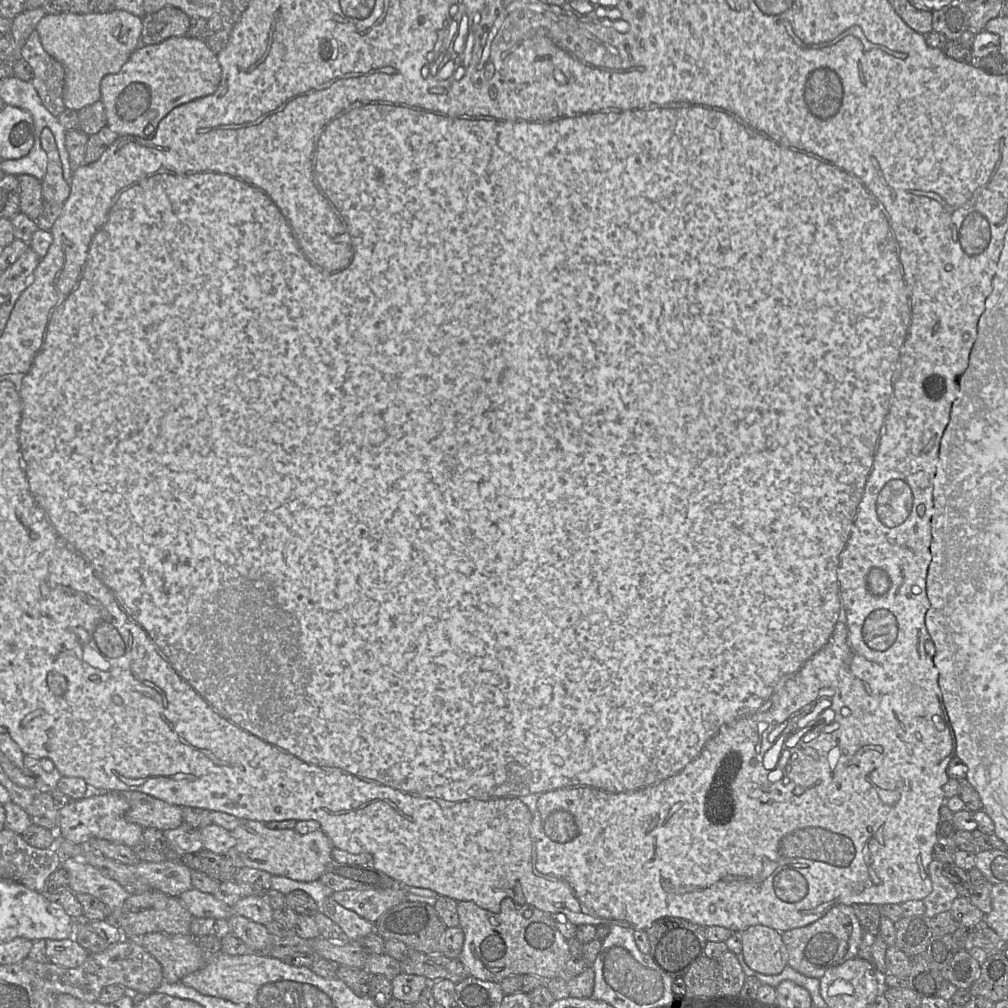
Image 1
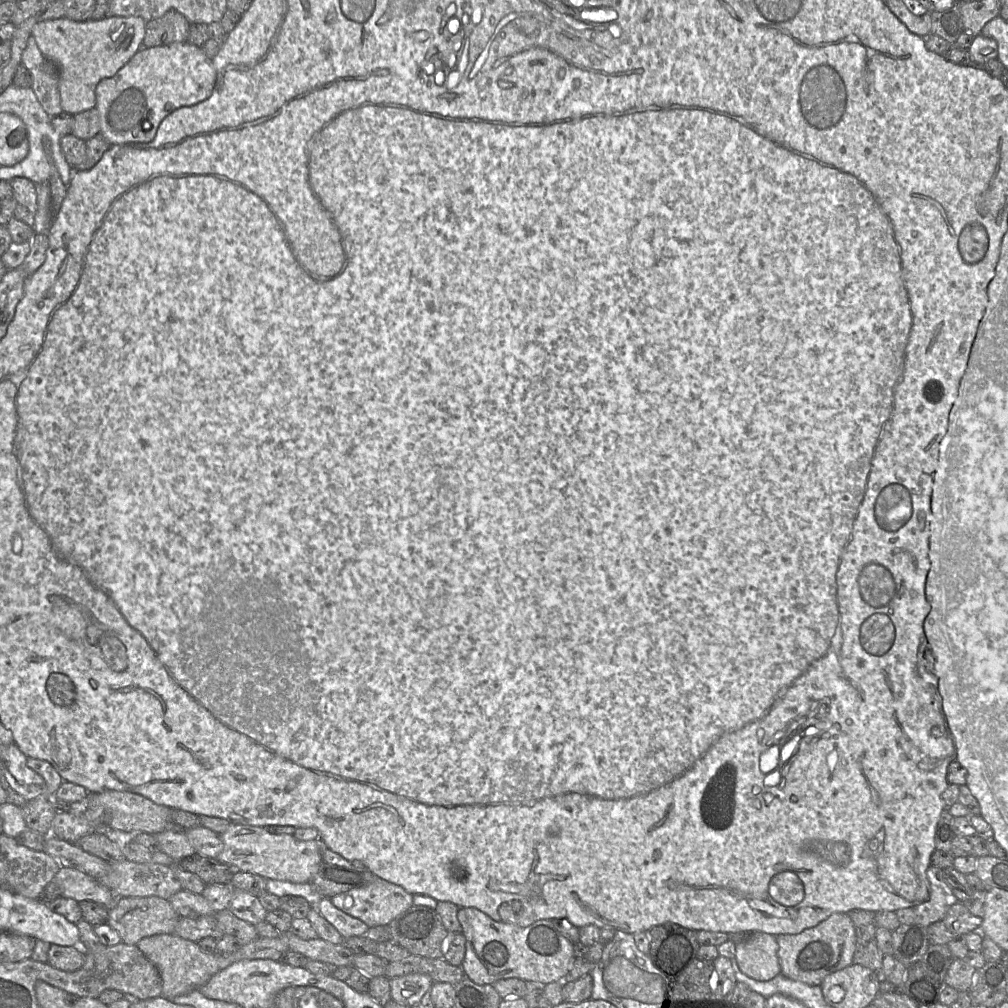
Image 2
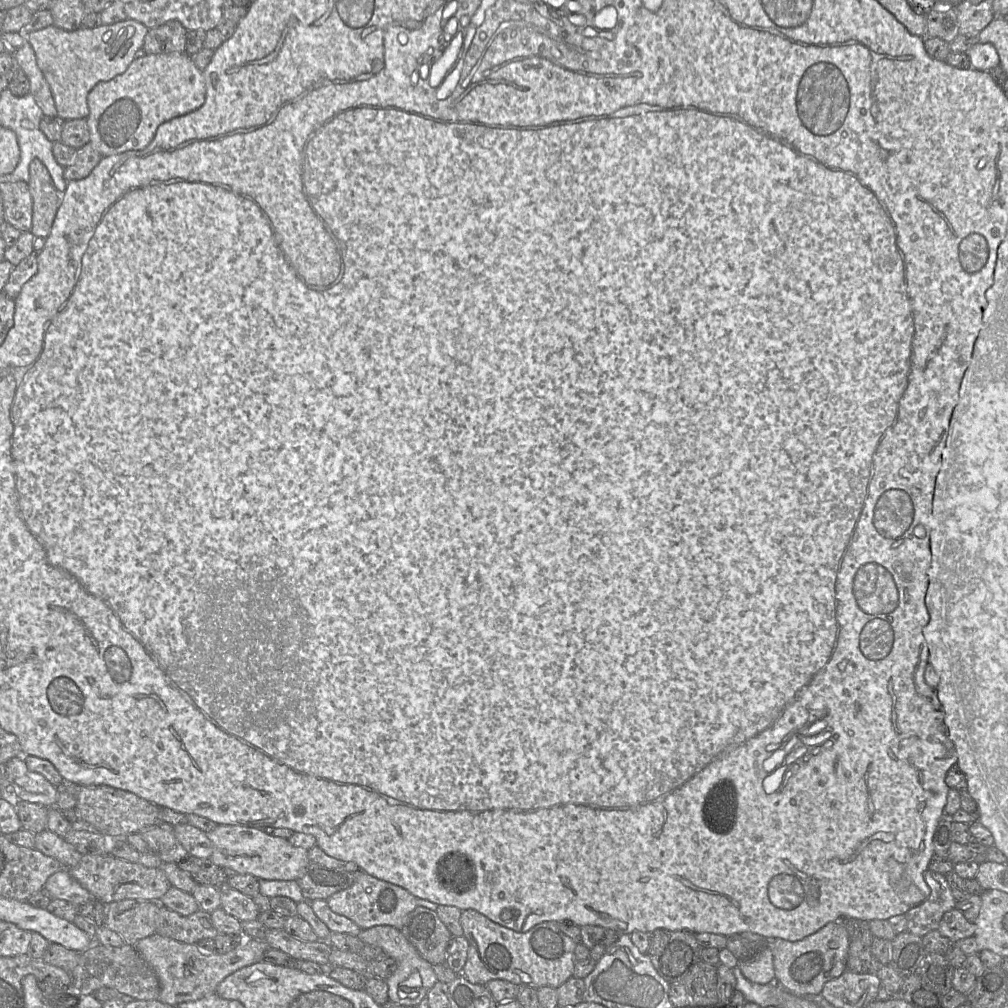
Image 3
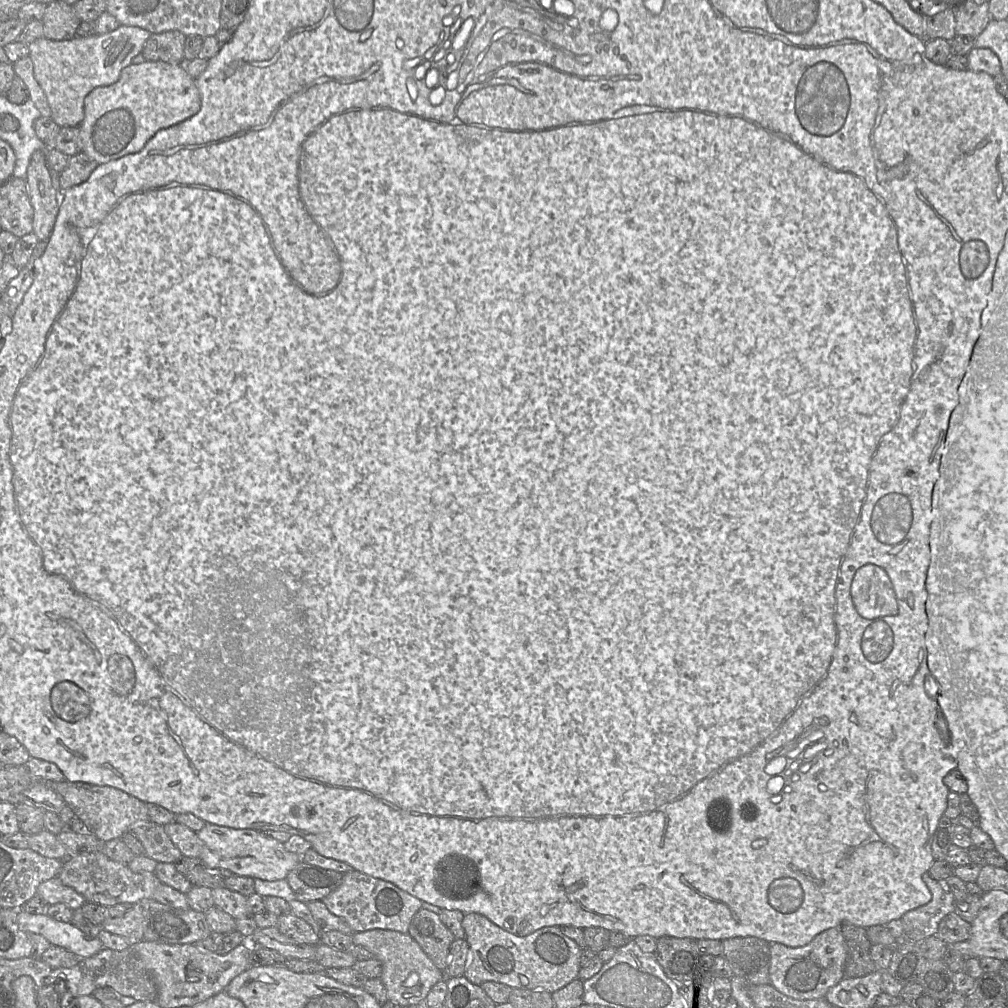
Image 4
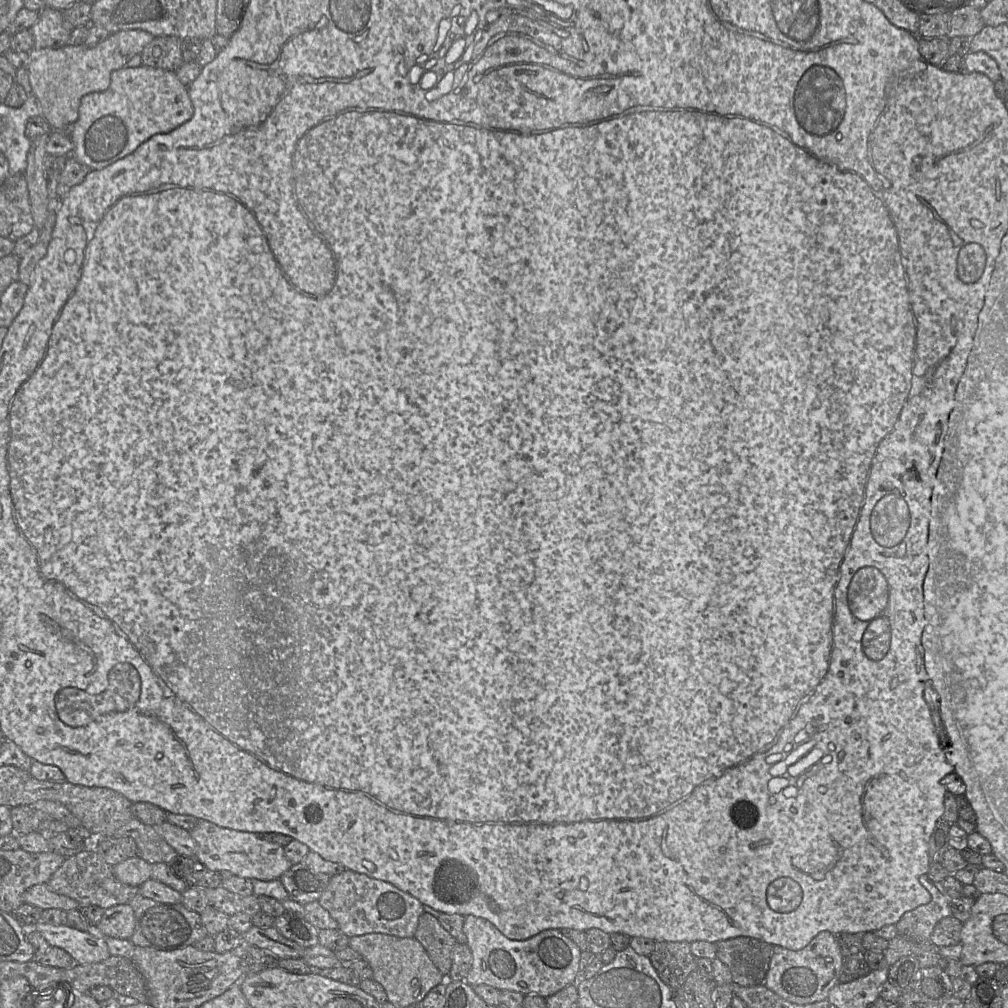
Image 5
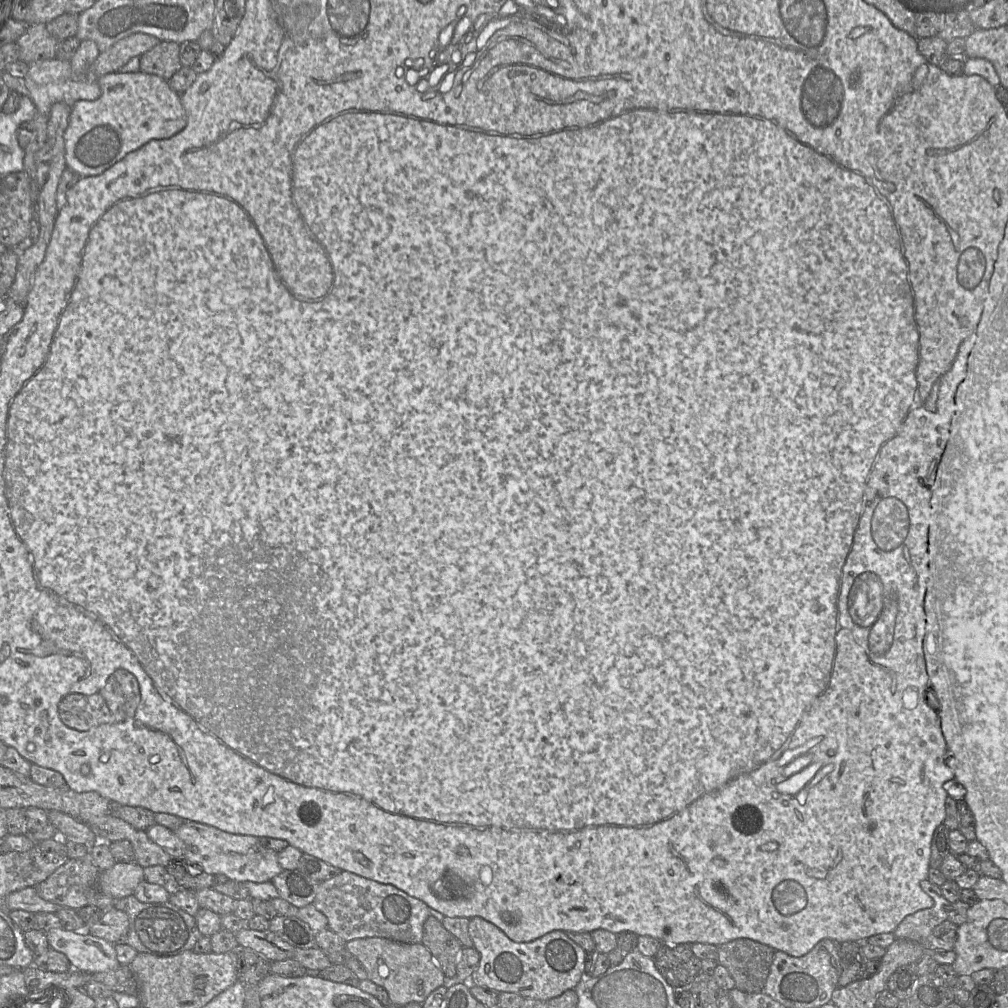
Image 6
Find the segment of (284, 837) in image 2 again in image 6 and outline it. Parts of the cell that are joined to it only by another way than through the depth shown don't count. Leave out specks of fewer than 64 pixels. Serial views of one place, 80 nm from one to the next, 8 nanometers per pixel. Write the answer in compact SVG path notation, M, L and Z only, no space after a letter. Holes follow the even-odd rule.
M184 821L174 832L184 843L184 859L201 865L208 874L223 874L241 883L263 883L283 871L278 862L278 852L263 846L255 836L233 834L194 821Z

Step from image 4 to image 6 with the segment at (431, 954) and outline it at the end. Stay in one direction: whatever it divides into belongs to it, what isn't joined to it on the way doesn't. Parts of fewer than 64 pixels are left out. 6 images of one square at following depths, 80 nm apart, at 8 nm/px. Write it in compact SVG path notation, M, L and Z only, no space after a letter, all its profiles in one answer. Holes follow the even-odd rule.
M429 916L424 923L422 944L430 951L446 978L456 976L456 966L463 946L433 916Z

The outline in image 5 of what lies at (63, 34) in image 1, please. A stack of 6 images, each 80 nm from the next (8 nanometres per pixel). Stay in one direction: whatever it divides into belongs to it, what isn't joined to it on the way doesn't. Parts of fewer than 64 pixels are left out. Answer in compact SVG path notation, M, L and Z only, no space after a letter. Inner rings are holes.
M123 30L110 34L95 47L65 45L61 48L33 48L29 52L28 74L32 94L38 102L41 115L52 130L69 129L77 121L82 97L103 92L111 83L111 74L123 68L135 55L141 54L154 36L144 30Z

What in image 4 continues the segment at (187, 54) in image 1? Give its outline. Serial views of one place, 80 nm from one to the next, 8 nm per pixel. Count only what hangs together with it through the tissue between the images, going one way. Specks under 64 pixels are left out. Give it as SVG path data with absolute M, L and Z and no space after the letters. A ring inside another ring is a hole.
M144 61L125 67L119 79L108 86L93 89L84 99L84 118L79 124L82 152L98 164L118 159L143 149L161 129L168 128L195 115L201 108L201 97L195 79L181 64L162 61Z

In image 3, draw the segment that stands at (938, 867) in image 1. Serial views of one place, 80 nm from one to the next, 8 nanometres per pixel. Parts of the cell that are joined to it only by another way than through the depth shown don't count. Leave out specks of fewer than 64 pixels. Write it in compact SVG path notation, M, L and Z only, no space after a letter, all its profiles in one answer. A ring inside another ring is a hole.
M928 869L924 878L931 891L929 897L905 913L907 930L919 937L937 930L943 915L955 908L957 903L945 875Z

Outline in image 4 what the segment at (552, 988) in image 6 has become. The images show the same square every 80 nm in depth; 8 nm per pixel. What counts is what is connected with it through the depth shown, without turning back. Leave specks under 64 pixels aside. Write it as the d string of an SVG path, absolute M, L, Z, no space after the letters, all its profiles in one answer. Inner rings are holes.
M479 913L464 914L462 927L470 946L470 960L464 975L474 984L493 981L506 984L512 988L528 990L546 990L555 992L576 978L579 978L581 947L566 936L559 926L545 926L526 936L512 934Z

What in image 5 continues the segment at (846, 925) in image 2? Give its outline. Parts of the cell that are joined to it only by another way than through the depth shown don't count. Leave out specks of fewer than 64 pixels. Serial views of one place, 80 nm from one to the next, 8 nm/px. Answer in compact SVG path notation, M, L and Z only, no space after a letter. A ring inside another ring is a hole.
M822 931L800 950L773 945L773 954L765 985L783 999L795 1004L810 1004L827 999L830 990L839 982L843 965L838 936Z

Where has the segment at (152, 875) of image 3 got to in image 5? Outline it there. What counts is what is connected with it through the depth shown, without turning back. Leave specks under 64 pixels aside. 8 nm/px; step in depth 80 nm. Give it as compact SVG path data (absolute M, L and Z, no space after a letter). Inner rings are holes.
M92 842L86 849L66 857L46 884L51 891L76 900L80 906L96 905L104 910L120 904L129 904L130 900L139 894L139 887L123 884L115 878L113 866L97 854Z

